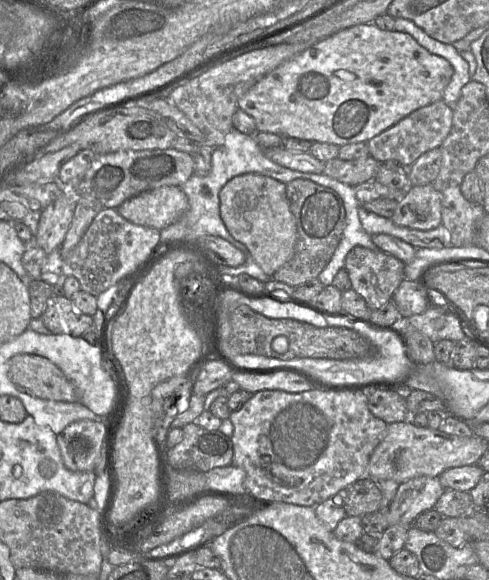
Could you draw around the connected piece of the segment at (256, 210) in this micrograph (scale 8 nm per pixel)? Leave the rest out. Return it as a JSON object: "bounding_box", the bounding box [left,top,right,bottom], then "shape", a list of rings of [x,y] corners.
{"bounding_box":[219,173,297,276],"shape":[[[246,173],[229,180],[219,192],[220,216],[229,233],[249,250],[254,261],[269,276],[295,252],[297,227],[289,207],[286,184],[268,176]]]}

